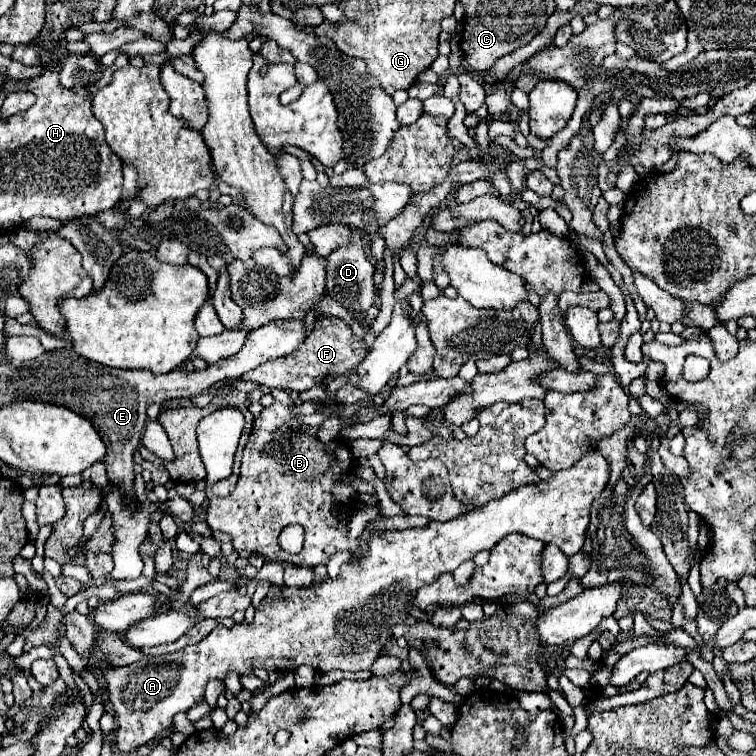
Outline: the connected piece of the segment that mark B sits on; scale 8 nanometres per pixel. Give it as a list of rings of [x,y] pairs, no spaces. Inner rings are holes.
[[[273,389],[271,395],[275,403],[263,409],[263,413],[255,419],[251,437],[243,449],[243,461],[241,461],[241,473],[239,473],[237,487],[227,497],[213,497],[215,501],[211,503],[211,509],[207,509],[207,525],[211,527],[211,531],[227,533],[237,551],[247,549],[251,553],[261,553],[267,561],[289,561],[301,567],[315,567],[321,563],[325,565],[333,553],[343,551],[343,549],[351,549],[357,557],[363,557],[367,553],[369,537],[367,541],[347,537],[347,525],[355,511],[347,505],[337,503],[331,495],[331,487],[341,481],[341,475],[345,473],[345,469],[353,467],[355,459],[351,451],[345,449],[341,441],[321,443],[317,437],[309,437],[301,433],[301,423],[291,413],[293,401],[289,399],[287,391]],[[291,523],[299,523],[305,529],[305,545],[299,555],[285,553],[277,543],[281,529]]]

